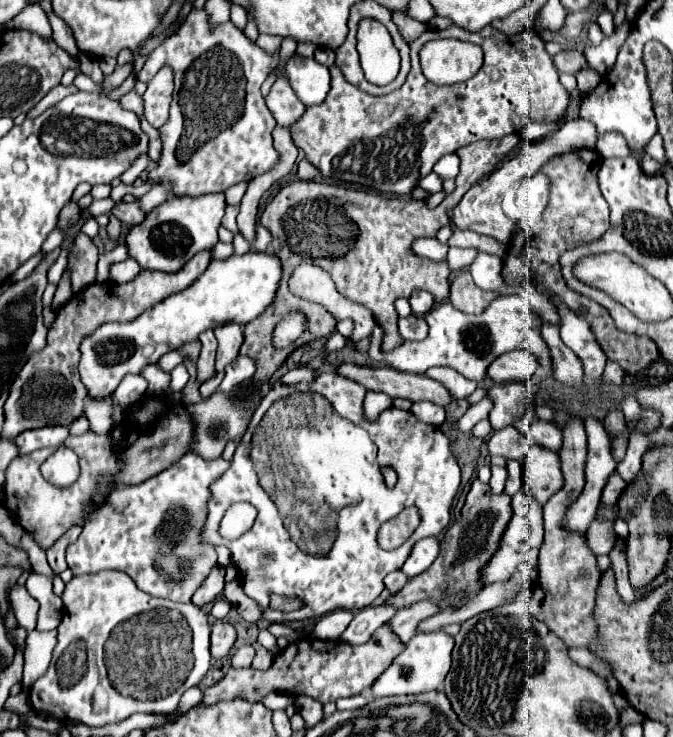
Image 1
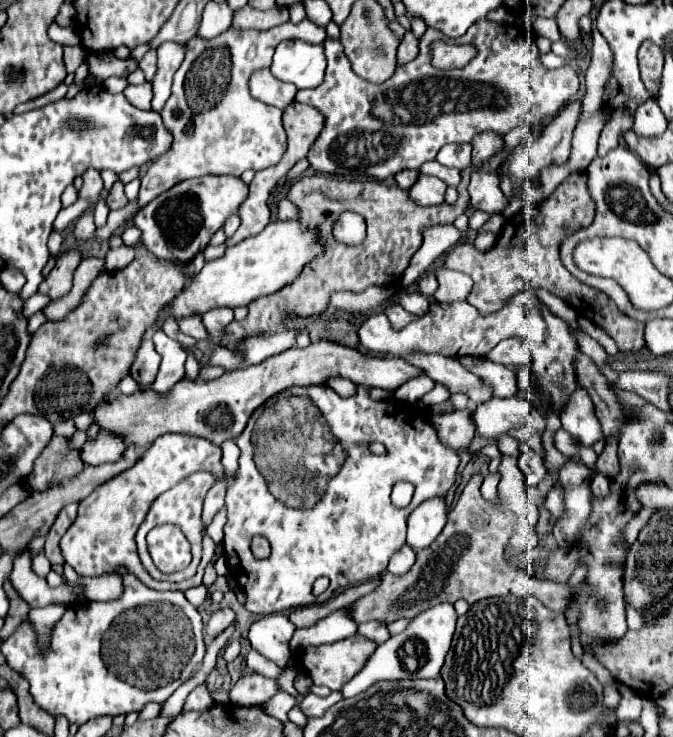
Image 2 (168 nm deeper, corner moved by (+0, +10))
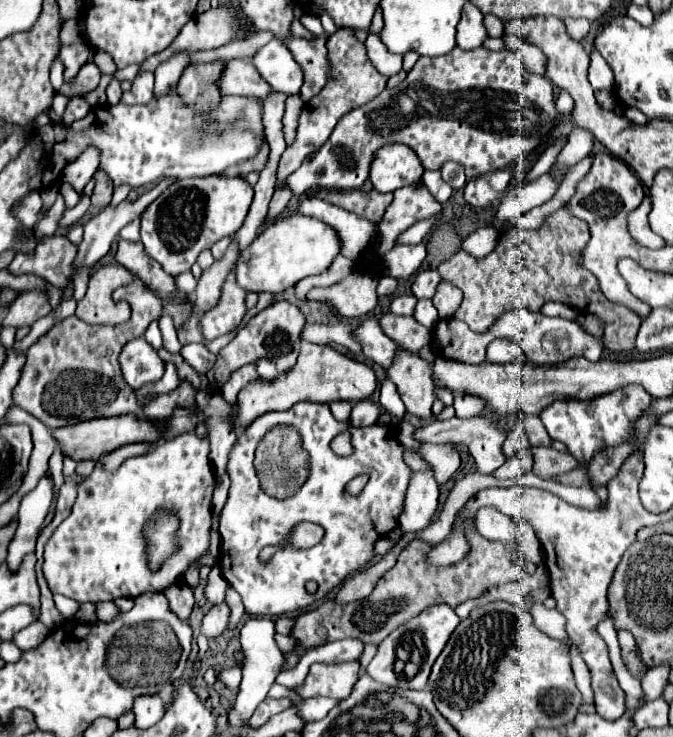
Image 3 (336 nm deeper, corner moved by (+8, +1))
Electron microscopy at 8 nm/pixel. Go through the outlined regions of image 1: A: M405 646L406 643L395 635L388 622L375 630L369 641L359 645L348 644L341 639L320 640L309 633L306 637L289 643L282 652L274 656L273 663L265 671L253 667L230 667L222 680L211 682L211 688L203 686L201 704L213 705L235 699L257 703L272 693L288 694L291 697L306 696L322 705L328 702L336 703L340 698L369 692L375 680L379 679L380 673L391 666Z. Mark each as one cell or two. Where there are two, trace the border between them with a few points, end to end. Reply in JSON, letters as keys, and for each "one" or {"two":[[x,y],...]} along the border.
{"A":"one"}

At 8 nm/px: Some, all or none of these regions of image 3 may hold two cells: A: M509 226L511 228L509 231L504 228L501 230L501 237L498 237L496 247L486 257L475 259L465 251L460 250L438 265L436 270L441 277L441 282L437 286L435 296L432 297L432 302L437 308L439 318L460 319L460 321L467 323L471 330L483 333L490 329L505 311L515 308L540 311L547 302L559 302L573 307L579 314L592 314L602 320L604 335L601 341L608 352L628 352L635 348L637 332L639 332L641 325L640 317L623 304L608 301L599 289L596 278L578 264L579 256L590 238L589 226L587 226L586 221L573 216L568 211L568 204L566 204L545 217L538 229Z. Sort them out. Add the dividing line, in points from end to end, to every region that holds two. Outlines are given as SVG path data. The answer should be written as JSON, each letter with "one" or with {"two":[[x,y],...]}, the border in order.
{"A":{"two":[[441,280],[444,279],[452,282],[461,291],[461,302],[455,309],[453,316]]}}

